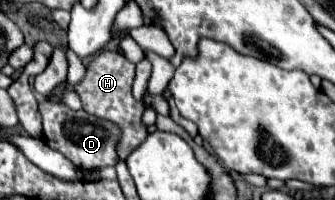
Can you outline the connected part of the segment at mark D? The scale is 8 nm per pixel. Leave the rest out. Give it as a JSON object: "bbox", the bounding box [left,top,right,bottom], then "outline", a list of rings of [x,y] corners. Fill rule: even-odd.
{"bbox":[41,99,121,171],"outline":[[[47,99],[41,101],[41,117],[43,117],[43,141],[51,149],[63,153],[79,169],[91,171],[91,169],[99,169],[99,167],[117,163],[115,145],[121,137],[121,131],[113,123],[99,121],[97,117],[85,113],[83,109],[73,111],[65,105],[55,105]]]}

